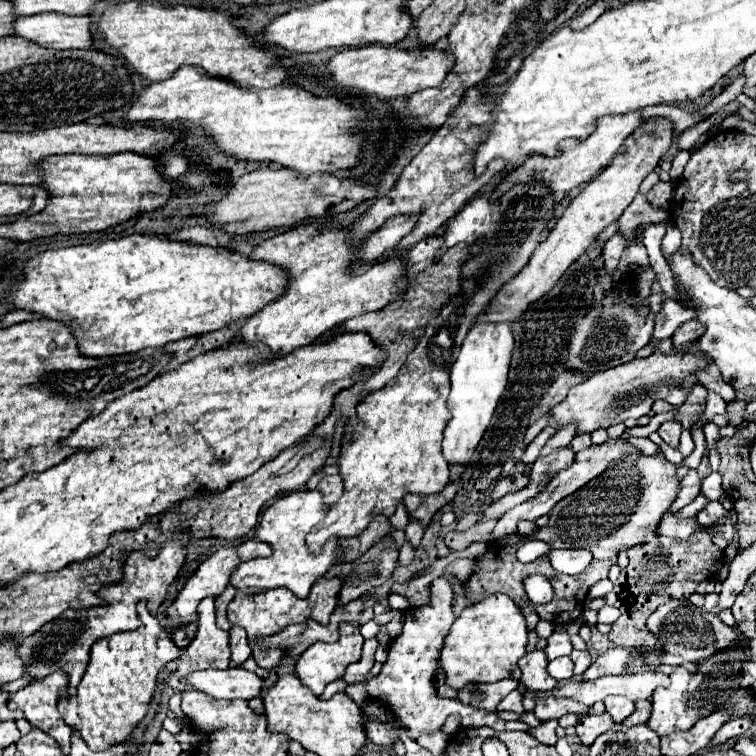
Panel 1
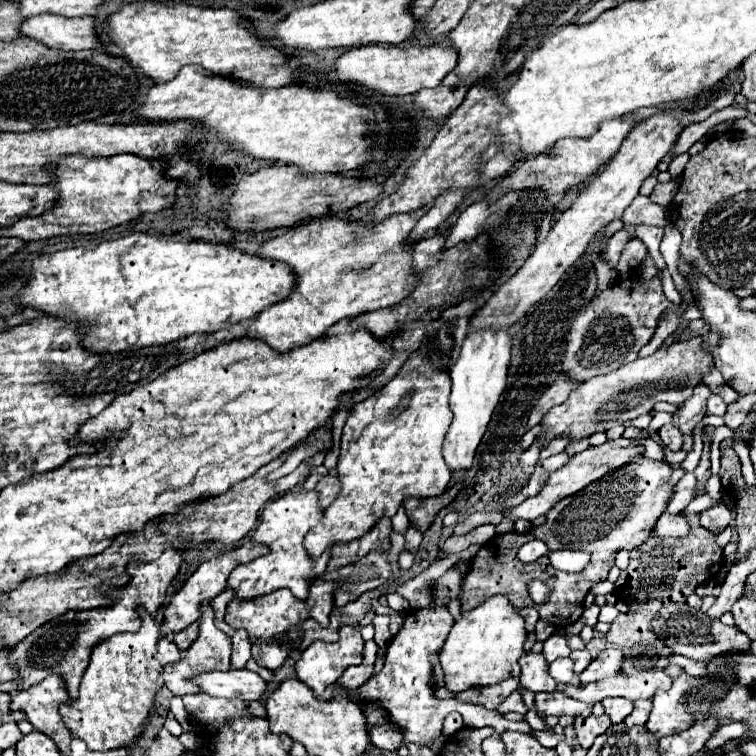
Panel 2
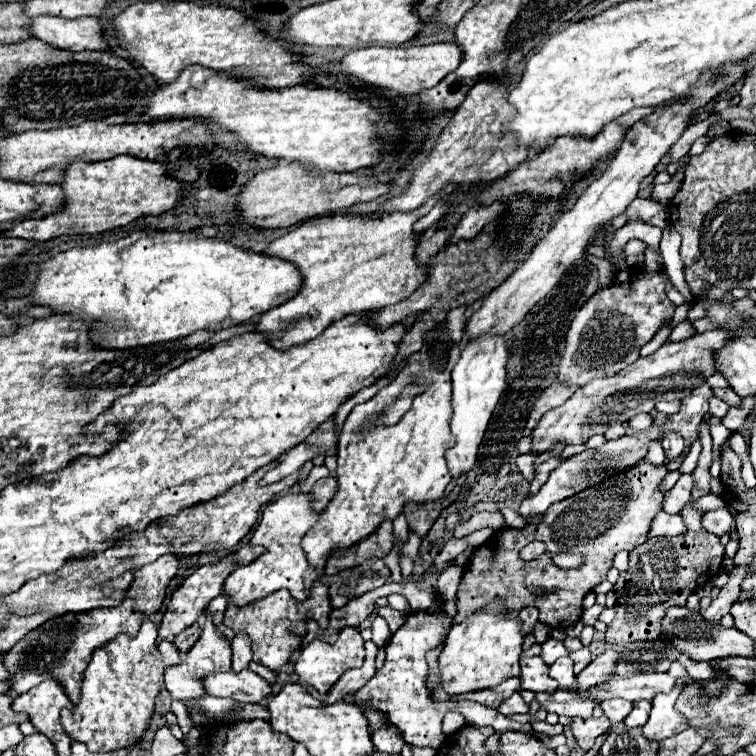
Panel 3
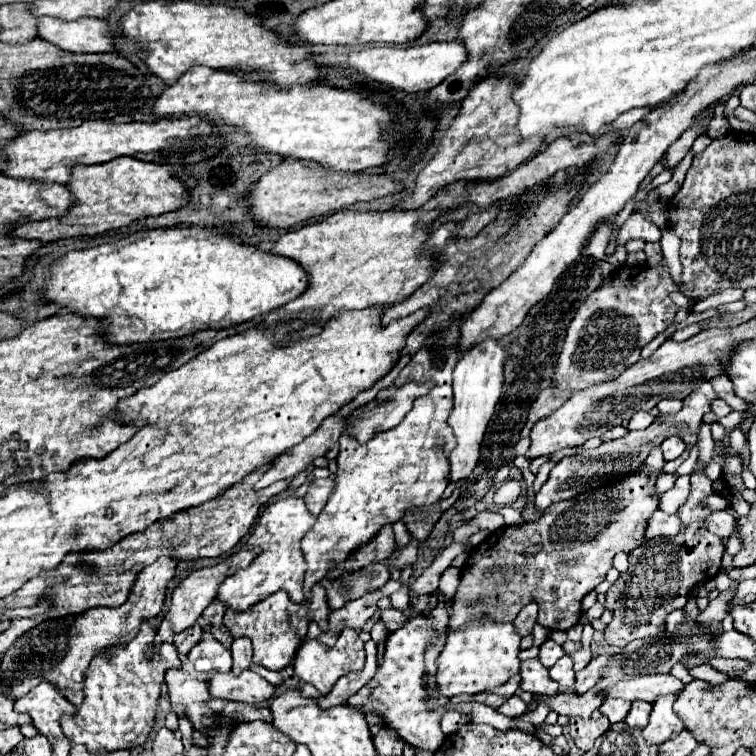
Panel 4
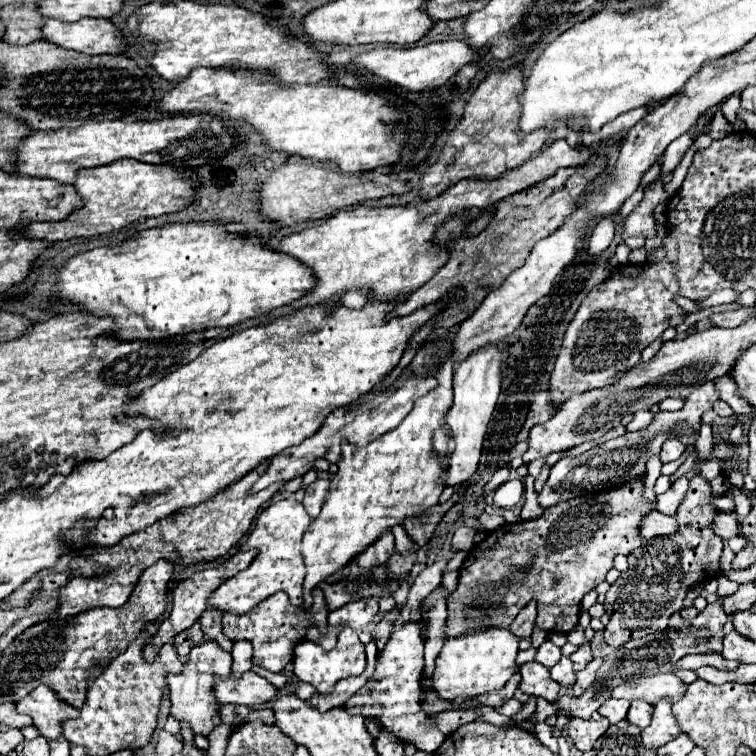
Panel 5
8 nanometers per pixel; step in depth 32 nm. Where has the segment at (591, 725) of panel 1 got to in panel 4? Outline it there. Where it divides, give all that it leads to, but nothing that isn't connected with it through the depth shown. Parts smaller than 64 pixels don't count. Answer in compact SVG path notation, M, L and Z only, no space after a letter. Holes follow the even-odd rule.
M602 716L598 720L594 720L594 718L588 718L588 720L584 720L584 718L572 718L570 724L568 724L568 728L570 728L570 736L572 736L574 744L580 750L586 752L586 750L590 750L594 746L596 738L602 736L610 728L610 722L608 722L606 716Z

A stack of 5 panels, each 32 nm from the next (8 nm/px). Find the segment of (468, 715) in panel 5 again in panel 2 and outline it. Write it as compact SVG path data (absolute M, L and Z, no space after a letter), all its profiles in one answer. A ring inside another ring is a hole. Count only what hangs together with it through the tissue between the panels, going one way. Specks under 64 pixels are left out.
M452 712L452 714L448 714L448 716L446 716L446 720L444 720L444 730L442 730L442 732L444 732L446 736L450 736L450 734L458 732L462 726L464 726L462 716L460 716L460 714L456 714L456 712Z

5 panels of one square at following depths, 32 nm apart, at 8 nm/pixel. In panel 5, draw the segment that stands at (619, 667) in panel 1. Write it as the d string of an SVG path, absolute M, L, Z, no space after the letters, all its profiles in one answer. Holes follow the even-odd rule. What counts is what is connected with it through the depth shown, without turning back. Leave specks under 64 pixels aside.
M596 658L596 660L592 660L584 670L580 670L580 672L576 672L576 684L572 686L572 696L580 696L590 684L592 684L592 680L596 678L596 670L600 668L600 658Z

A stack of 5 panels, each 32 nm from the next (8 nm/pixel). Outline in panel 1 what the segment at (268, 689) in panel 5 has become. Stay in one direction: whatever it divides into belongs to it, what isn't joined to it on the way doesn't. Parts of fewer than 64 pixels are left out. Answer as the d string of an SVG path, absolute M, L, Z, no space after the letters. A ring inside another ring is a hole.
M244 668L192 672L192 676L184 680L188 680L188 684L198 688L200 692L206 692L212 698L252 700L258 698L264 688L264 680Z

